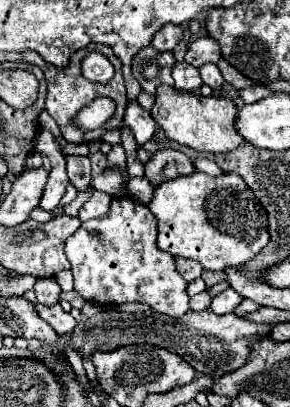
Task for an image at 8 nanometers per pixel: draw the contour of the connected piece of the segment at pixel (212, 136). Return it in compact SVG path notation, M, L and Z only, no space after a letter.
M163 86L155 94L155 104L151 108L153 120L161 126L165 136L169 140L175 140L179 144L185 144L193 150L201 152L229 152L243 144L243 138L237 134L233 120L235 120L237 108L231 100L225 98L205 98L201 94L191 92L179 92L173 86Z

